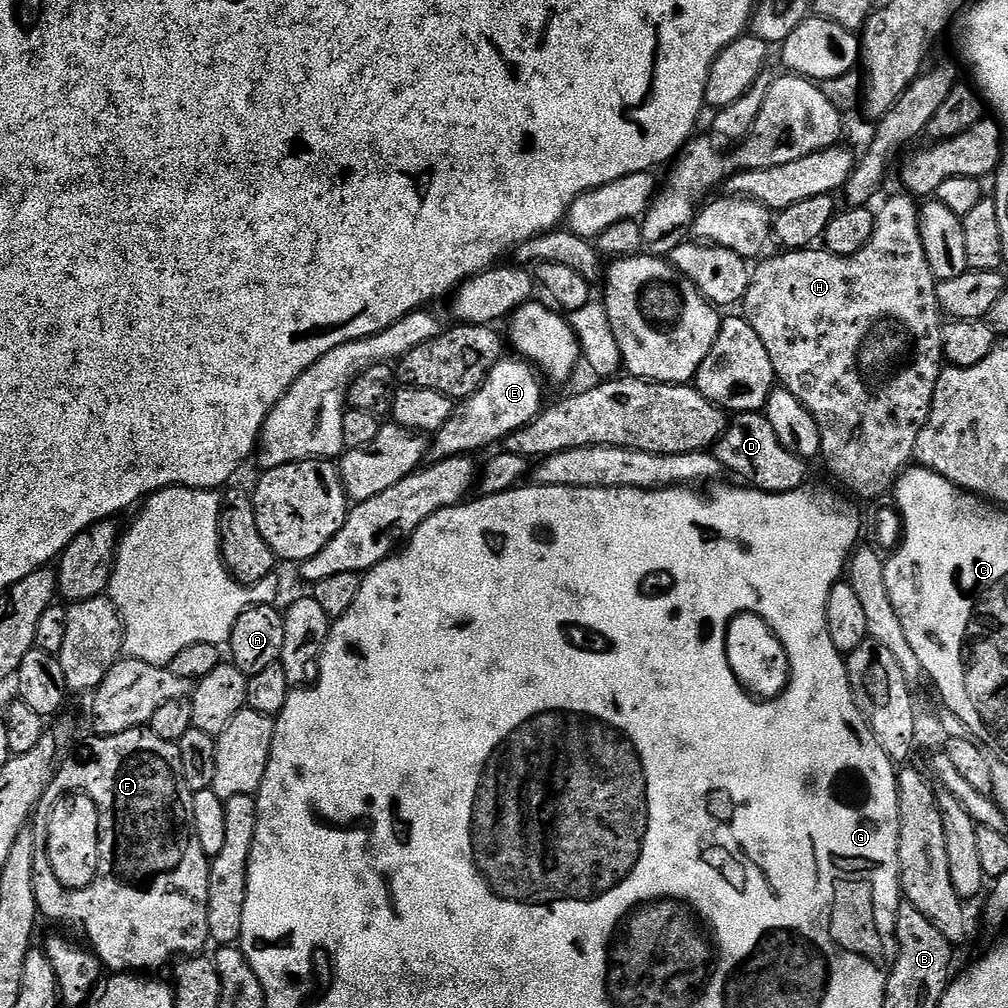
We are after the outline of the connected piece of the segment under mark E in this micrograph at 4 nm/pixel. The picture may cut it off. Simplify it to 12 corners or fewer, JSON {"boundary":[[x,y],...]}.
{"boundary":[[501,358],[431,437],[433,461],[472,456],[545,407],[541,373]]}

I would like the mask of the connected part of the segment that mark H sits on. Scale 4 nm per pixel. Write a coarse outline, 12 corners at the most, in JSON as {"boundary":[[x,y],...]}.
{"boundary":[[911,195],[858,254],[781,251],[742,315],[867,502],[946,364]]}

